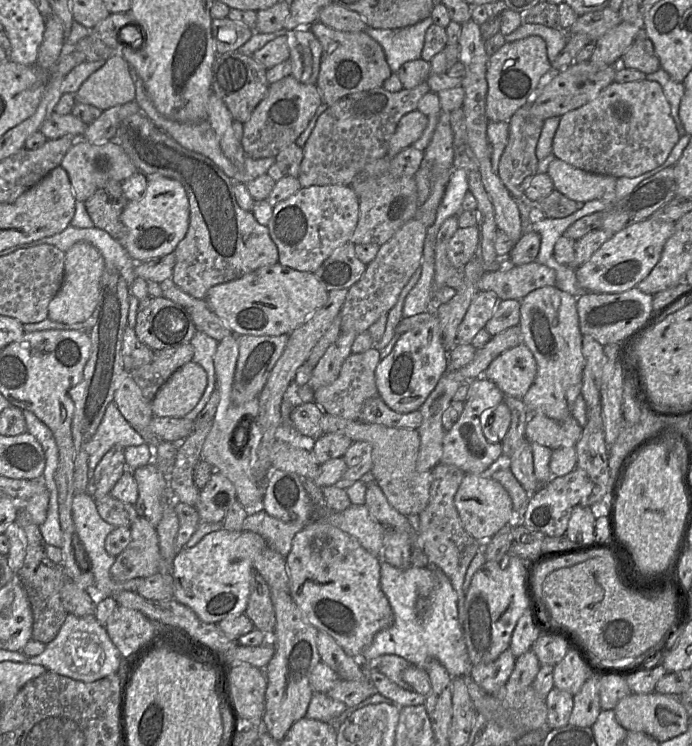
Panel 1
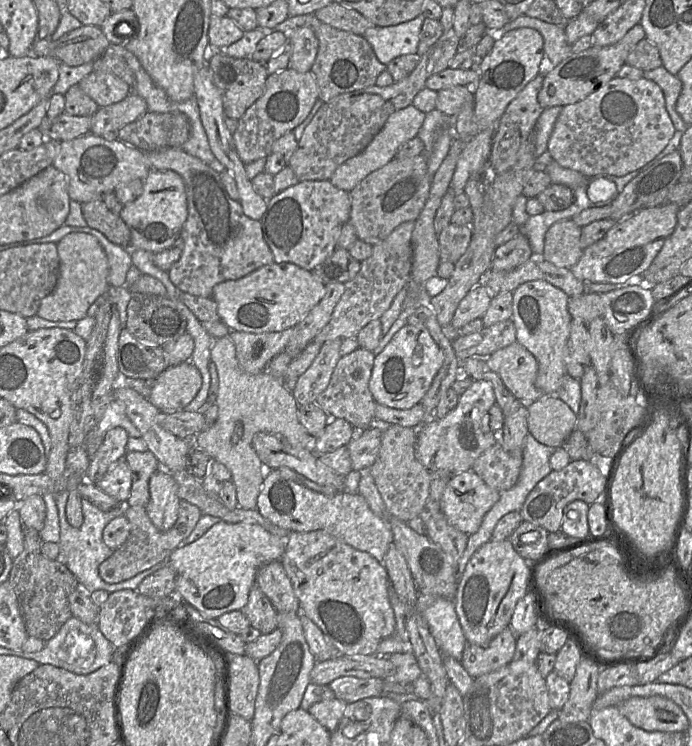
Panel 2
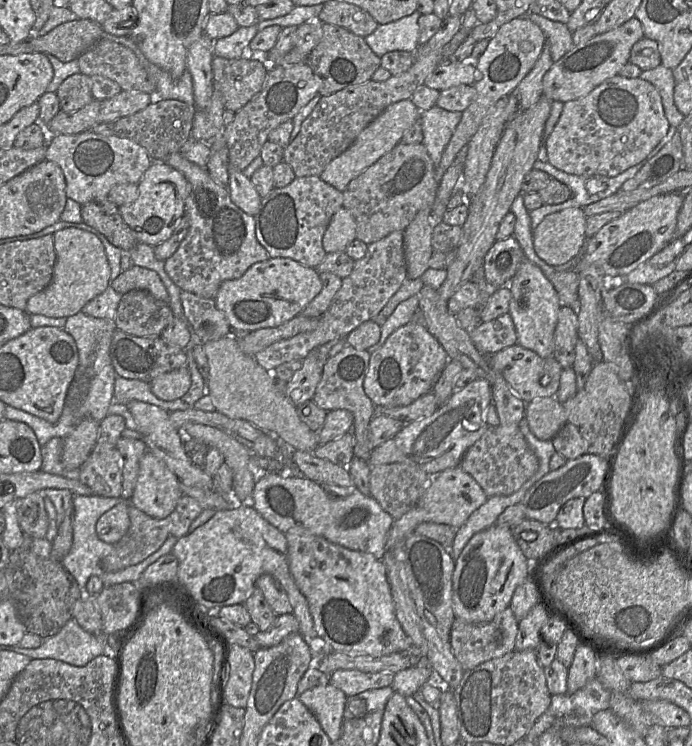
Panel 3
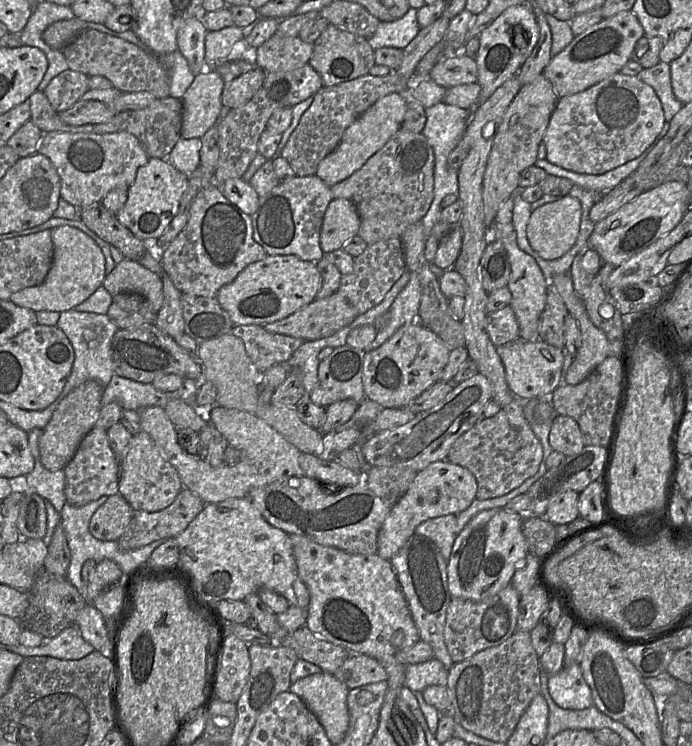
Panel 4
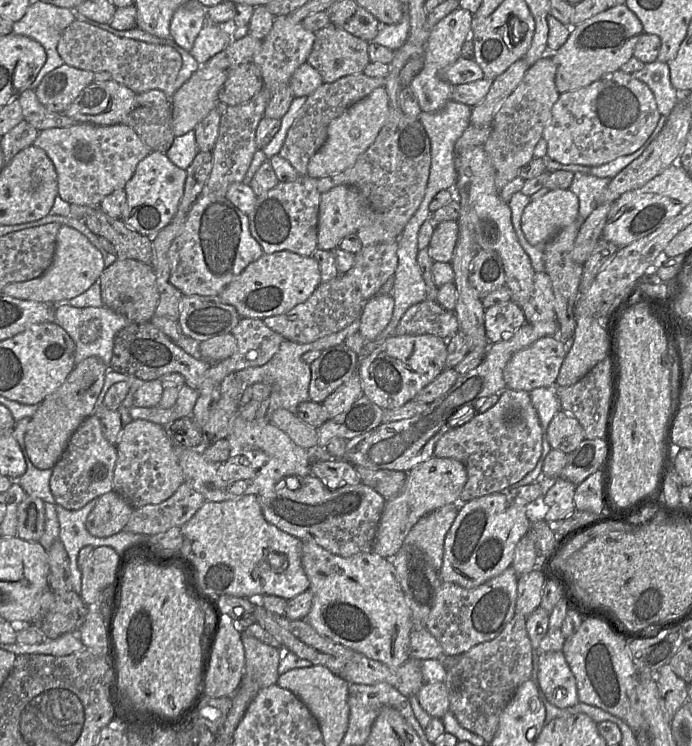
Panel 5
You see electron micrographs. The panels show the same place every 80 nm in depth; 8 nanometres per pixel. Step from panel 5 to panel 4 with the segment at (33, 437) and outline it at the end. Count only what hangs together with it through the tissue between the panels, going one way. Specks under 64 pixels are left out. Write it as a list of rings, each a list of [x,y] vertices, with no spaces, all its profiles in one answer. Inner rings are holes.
[[[88,380],[62,398],[53,414],[41,429],[38,440],[39,457],[44,468],[63,470],[74,456],[83,437],[96,425],[104,387],[96,380]]]

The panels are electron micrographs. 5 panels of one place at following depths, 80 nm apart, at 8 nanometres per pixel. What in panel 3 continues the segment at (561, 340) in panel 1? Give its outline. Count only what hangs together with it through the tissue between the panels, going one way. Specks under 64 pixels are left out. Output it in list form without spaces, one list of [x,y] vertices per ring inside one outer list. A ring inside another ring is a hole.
[[[525,259],[509,281],[512,298],[509,313],[513,319],[517,343],[540,357],[554,357],[554,333],[562,303],[552,283],[538,265]]]

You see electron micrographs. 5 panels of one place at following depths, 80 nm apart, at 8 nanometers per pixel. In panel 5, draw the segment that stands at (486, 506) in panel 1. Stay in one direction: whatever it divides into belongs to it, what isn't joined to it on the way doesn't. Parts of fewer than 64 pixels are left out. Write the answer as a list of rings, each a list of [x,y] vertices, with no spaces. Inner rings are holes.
[[[433,456],[410,470],[401,491],[386,501],[373,549],[376,554],[392,559],[403,547],[404,539],[417,521],[448,504],[460,504],[460,494],[467,481],[464,465],[452,458]]]

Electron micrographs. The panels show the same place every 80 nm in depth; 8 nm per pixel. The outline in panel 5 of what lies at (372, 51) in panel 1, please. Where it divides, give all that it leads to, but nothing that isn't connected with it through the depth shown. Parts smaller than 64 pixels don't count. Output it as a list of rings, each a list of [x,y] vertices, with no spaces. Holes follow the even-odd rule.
[[[329,23],[315,33],[307,62],[321,75],[324,83],[363,73],[370,63],[368,43]]]

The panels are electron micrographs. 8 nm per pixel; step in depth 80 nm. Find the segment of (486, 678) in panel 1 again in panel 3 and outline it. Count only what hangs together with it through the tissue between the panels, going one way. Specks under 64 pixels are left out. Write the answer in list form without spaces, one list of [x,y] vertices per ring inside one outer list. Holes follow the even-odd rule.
[[[510,606],[488,623],[473,624],[455,617],[450,629],[450,645],[462,669],[468,670],[514,651],[517,631],[518,621]]]

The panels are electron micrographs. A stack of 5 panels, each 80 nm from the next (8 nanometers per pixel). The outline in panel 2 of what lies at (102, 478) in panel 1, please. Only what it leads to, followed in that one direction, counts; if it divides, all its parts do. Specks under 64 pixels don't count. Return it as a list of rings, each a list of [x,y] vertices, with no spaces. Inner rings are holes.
[[[121,427],[108,430],[101,445],[90,458],[85,480],[82,482],[97,485],[113,464],[124,459],[128,438],[126,430]]]

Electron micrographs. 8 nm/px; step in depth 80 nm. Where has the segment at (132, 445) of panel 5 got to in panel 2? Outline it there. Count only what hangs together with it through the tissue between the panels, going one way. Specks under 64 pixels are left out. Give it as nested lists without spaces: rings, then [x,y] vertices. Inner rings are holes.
[[[159,463],[159,469],[149,480],[150,500],[145,507],[149,518],[160,531],[168,531],[177,521],[180,498],[169,470]]]

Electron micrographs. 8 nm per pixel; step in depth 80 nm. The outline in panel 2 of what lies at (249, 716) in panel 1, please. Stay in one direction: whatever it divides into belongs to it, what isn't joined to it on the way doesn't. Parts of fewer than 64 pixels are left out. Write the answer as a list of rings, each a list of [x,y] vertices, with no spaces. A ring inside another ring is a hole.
[[[232,655],[231,710],[252,721],[258,695],[260,675],[258,662],[247,655]]]

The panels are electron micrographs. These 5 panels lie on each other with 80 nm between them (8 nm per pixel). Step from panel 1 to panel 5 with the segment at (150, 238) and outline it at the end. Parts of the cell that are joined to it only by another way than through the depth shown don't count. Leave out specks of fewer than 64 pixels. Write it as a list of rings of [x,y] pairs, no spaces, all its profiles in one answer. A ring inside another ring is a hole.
[[[150,151],[125,184],[126,205],[121,220],[136,232],[153,238],[176,214],[184,194],[186,177],[186,170],[173,164],[166,153]]]

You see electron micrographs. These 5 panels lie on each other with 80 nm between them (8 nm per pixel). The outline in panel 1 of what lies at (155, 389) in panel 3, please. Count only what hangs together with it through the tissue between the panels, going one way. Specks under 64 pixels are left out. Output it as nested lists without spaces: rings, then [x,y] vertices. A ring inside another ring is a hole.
[[[190,361],[177,369],[159,388],[151,401],[156,417],[185,417],[201,399],[207,386],[207,373]]]

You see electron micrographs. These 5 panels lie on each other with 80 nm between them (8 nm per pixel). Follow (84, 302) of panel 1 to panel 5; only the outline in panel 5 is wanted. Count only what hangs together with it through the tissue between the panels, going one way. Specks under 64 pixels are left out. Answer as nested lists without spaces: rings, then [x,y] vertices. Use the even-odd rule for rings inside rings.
[[[62,225],[56,239],[54,260],[48,270],[35,279],[10,283],[2,289],[2,292],[22,300],[33,300],[49,305],[62,304],[86,291],[98,281],[104,269],[104,258],[101,252],[88,238],[76,229]]]

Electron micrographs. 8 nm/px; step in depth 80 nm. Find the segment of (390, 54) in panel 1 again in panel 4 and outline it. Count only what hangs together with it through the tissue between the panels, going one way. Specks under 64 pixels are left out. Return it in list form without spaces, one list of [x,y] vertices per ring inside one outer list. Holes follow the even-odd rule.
[[[410,7],[406,14],[391,22],[380,22],[376,32],[367,39],[373,50],[383,47],[404,49],[418,34],[417,10]]]

